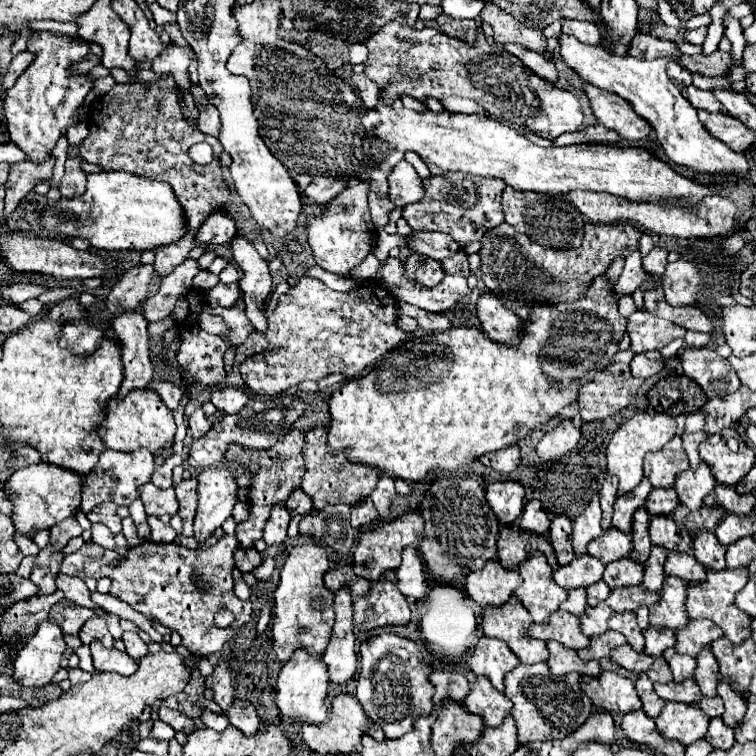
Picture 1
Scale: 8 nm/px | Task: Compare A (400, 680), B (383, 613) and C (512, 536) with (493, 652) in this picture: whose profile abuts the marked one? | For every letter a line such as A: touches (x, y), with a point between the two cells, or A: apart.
A: apart
B: apart
C: apart

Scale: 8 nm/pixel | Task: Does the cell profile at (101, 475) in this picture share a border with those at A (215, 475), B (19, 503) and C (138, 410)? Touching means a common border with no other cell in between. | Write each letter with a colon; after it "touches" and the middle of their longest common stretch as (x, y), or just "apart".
A: apart
B: touches (82, 491)
C: touches (131, 450)

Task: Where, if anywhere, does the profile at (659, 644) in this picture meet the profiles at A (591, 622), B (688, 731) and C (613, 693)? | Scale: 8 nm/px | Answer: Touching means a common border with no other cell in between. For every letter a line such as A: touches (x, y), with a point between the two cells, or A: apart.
A: apart
B: apart
C: apart

